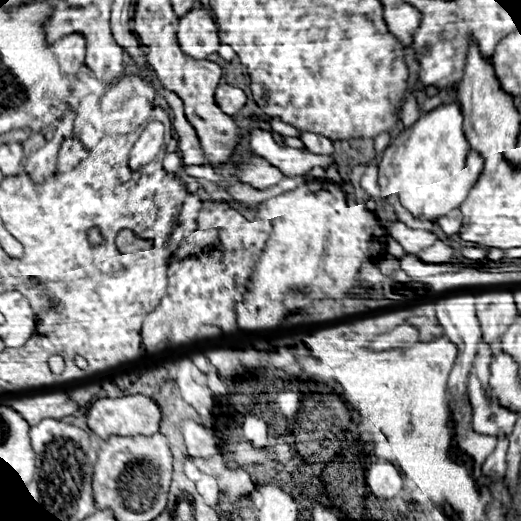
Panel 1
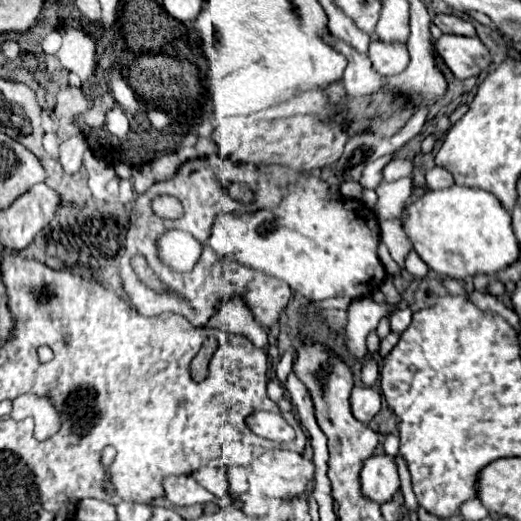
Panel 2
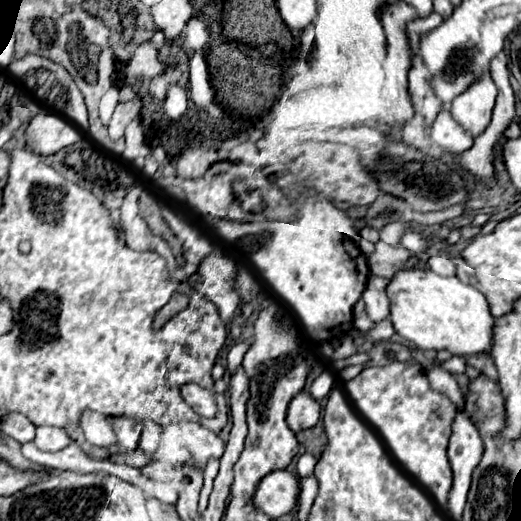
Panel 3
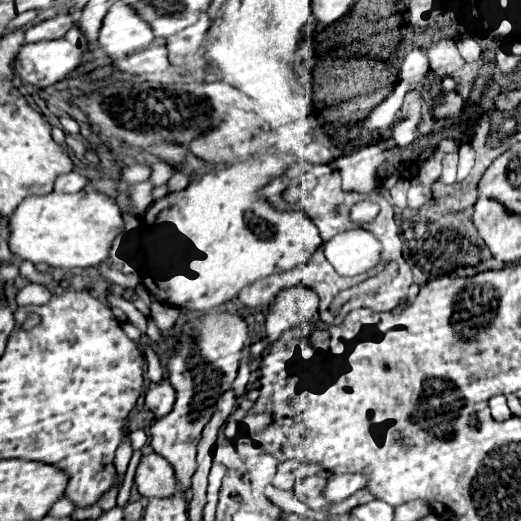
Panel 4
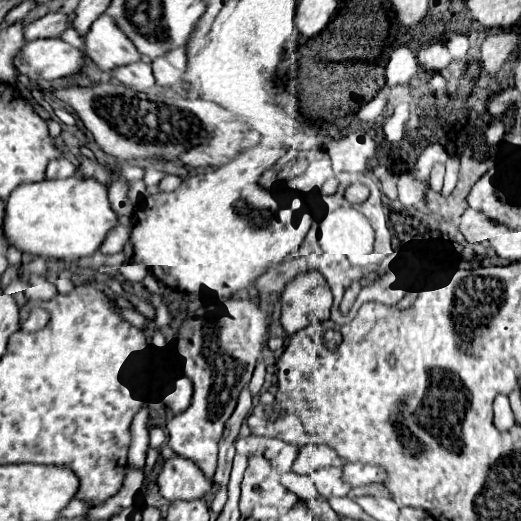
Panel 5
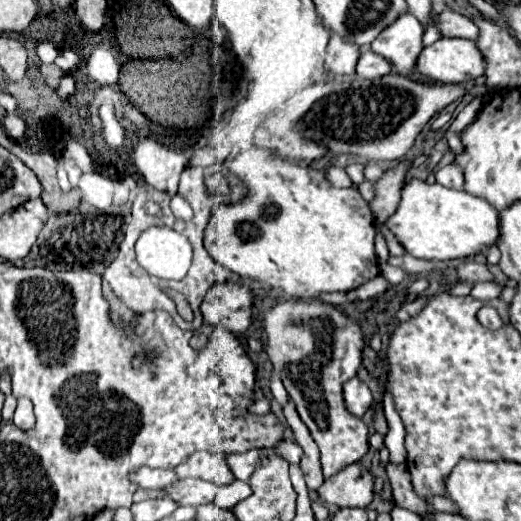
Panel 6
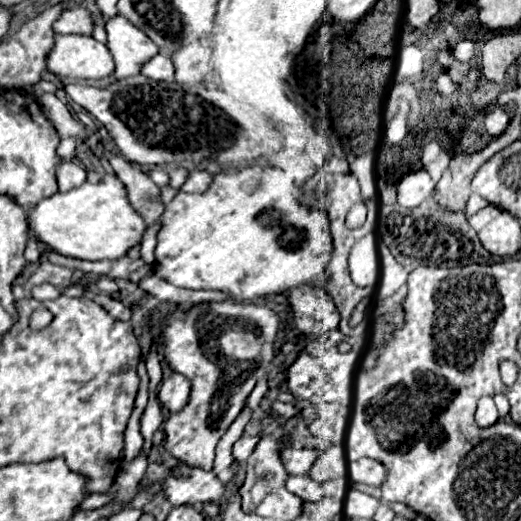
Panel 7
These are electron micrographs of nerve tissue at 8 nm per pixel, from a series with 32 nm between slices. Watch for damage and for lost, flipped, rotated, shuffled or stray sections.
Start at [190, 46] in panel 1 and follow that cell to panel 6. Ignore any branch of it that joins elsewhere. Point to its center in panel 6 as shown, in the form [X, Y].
[353, 487]

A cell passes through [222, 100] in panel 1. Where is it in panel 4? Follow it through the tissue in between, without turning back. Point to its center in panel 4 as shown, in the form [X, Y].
[161, 397]

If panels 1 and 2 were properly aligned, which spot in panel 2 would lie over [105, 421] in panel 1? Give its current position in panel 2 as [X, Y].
[13, 225]

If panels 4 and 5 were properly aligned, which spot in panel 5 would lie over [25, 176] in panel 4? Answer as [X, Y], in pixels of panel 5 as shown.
[19, 161]

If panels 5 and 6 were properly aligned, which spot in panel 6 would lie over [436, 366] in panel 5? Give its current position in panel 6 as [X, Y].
[88, 371]

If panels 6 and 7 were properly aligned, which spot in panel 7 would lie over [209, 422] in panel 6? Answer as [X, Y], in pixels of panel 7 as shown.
[330, 422]

